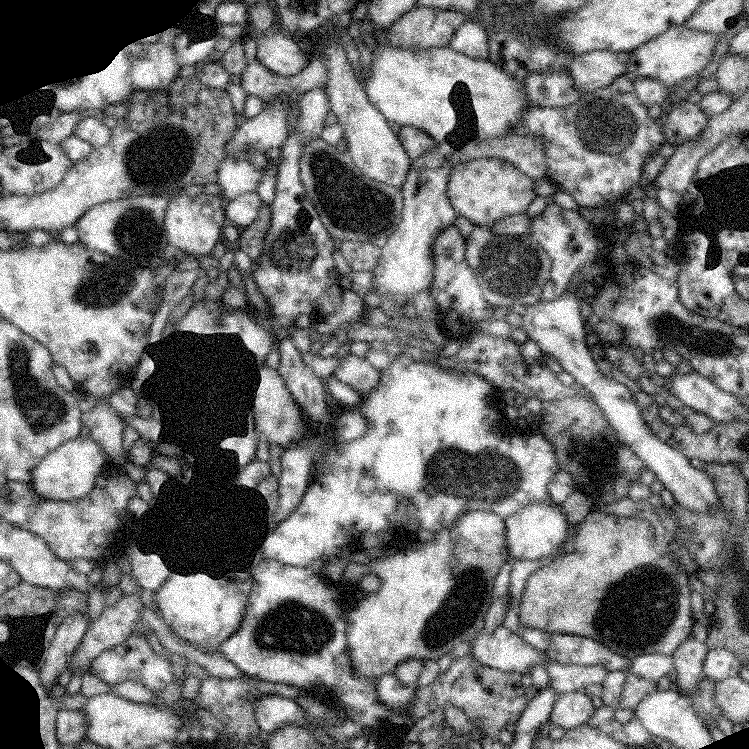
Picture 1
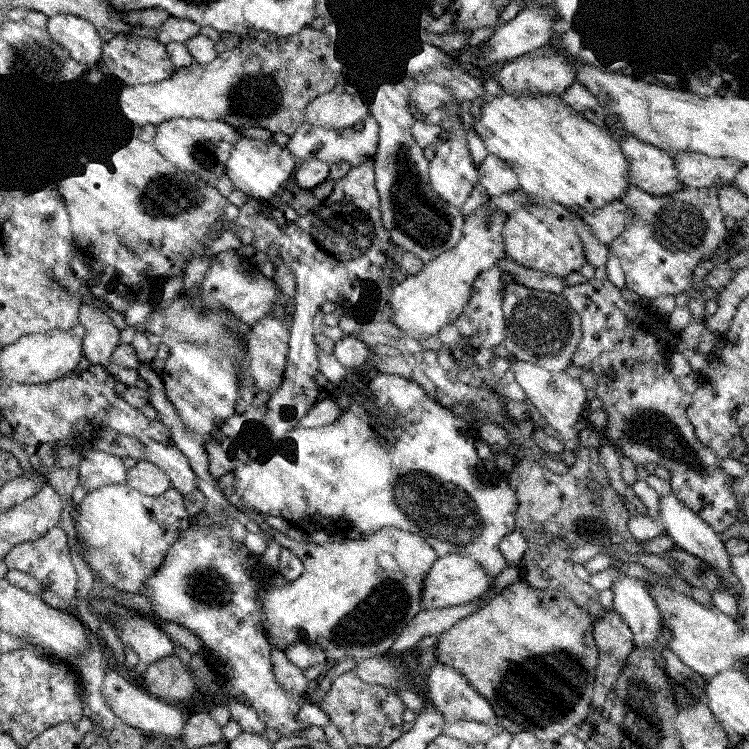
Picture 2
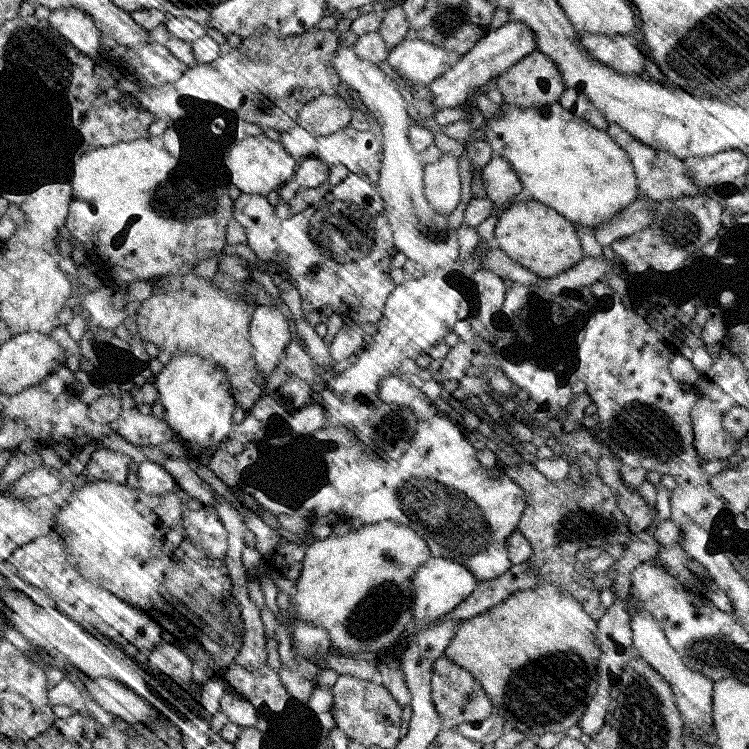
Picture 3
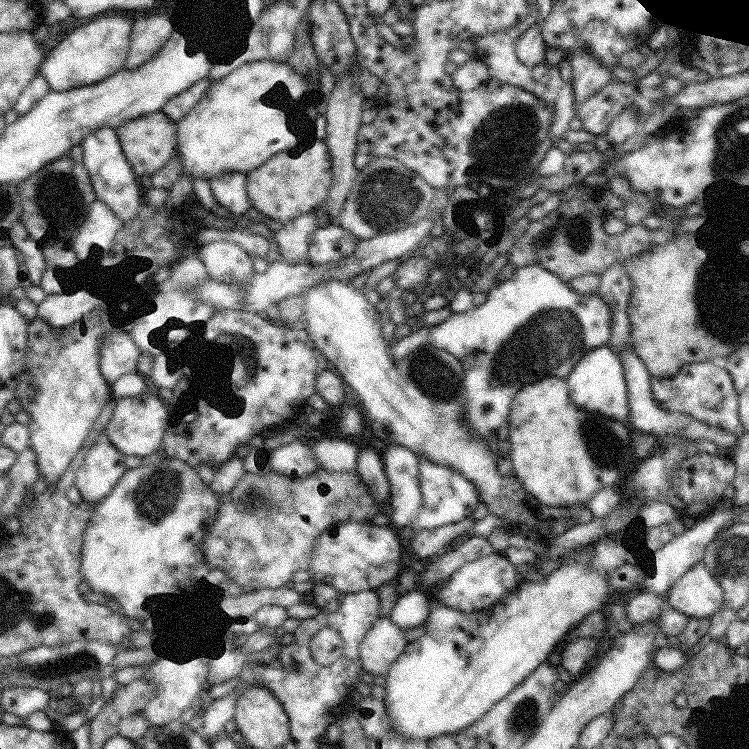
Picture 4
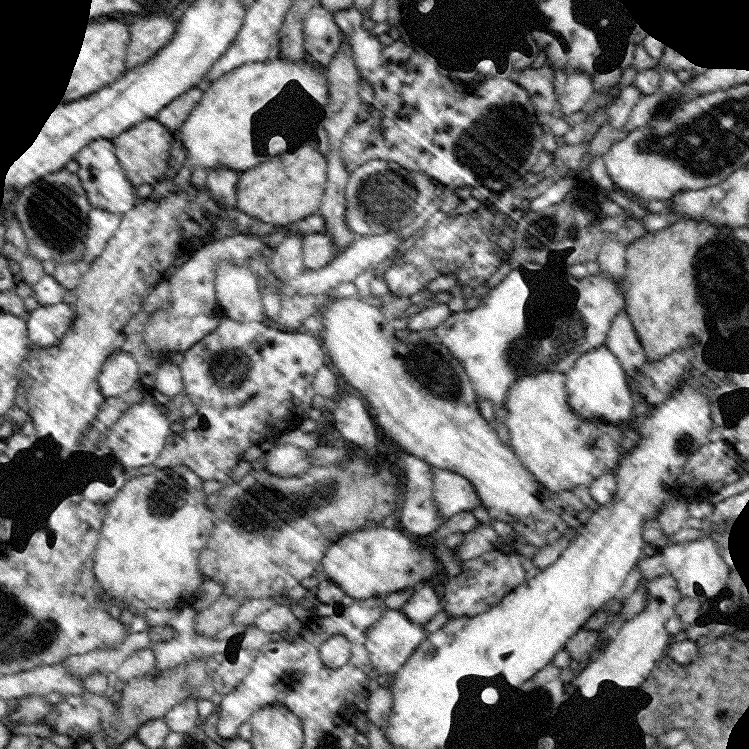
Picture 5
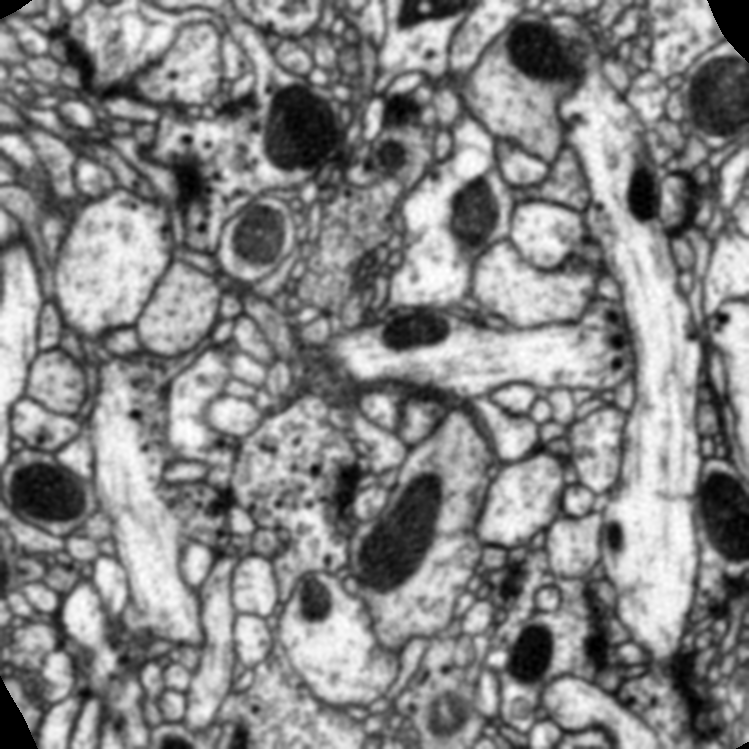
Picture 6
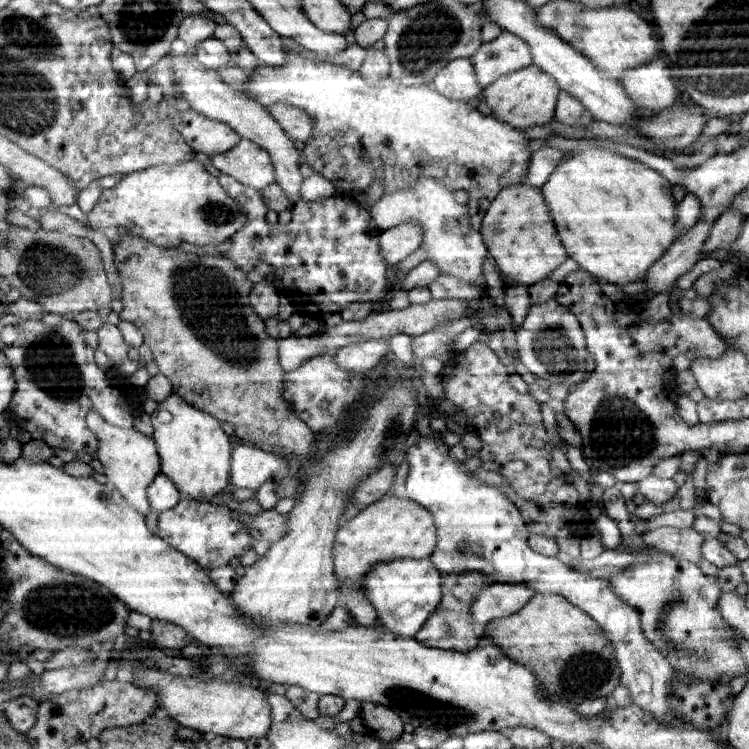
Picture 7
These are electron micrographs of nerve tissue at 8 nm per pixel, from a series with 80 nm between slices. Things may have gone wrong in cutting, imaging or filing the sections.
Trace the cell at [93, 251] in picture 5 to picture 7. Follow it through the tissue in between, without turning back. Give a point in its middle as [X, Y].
[458, 81]

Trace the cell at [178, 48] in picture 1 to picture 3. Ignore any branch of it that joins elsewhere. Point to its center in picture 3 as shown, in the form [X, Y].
[343, 0]

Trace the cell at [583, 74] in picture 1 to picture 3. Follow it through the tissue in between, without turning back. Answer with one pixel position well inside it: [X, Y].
[725, 169]

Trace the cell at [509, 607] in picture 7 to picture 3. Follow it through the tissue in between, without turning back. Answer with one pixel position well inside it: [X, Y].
[427, 646]

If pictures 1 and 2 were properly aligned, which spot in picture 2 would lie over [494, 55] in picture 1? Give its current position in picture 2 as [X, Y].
[600, 118]

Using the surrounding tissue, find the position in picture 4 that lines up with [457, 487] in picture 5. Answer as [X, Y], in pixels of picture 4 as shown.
[453, 490]

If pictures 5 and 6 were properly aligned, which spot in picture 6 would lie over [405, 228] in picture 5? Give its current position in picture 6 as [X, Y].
[291, 250]

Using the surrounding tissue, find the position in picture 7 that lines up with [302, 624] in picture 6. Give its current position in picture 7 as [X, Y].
[194, 188]

